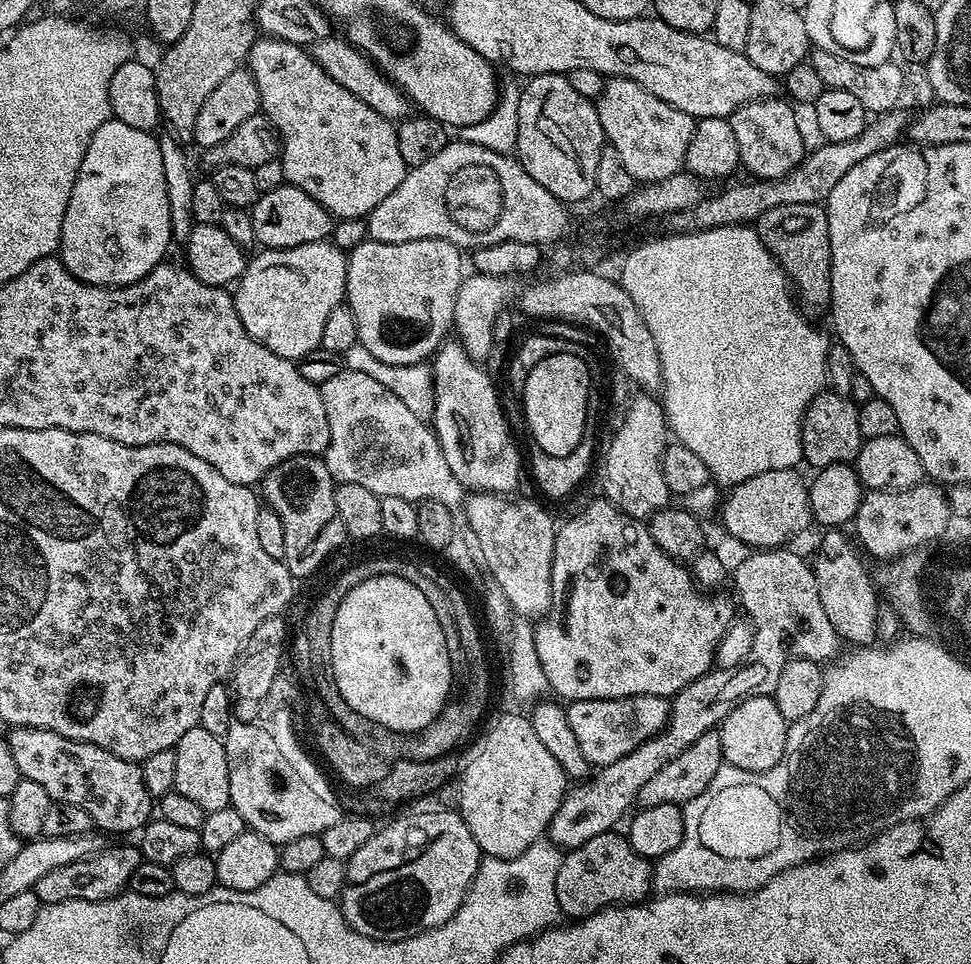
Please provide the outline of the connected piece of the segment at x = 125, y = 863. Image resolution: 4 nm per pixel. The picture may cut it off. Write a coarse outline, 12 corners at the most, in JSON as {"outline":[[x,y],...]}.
{"outline":[[105,847],[38,878],[41,905],[109,900],[143,856]]}

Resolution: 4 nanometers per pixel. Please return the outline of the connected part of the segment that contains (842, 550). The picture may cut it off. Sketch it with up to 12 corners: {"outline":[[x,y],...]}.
{"outline":[[828,530],[812,564],[818,602],[841,641],[868,646],[877,585],[844,530]]}

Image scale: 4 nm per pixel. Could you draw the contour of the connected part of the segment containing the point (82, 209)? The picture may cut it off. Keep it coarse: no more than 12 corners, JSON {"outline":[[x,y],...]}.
{"outline":[[107,120],[90,138],[58,259],[103,288],[174,241],[160,141]]}

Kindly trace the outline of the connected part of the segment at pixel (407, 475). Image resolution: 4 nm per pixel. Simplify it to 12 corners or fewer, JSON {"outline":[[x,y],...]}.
{"outline":[[347,370],[319,385],[336,484],[440,500],[464,488],[436,433]]}

